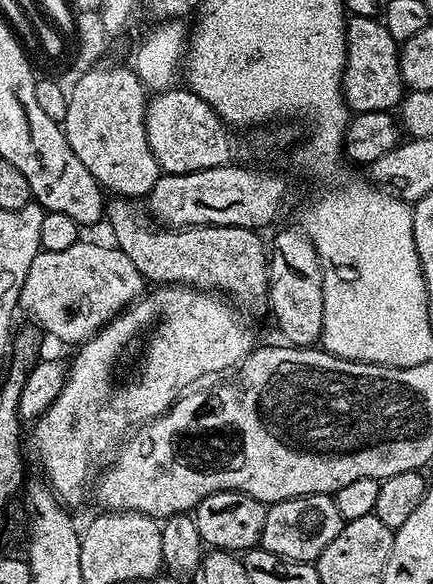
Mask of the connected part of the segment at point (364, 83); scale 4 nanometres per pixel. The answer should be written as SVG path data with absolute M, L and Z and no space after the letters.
M351 16L347 20L346 30L348 40L346 41L346 65L340 90L344 92L344 103L349 112L370 113L371 111L392 111L399 108L400 100L406 94L404 78L400 72L400 47L390 37L386 25L379 18Z

